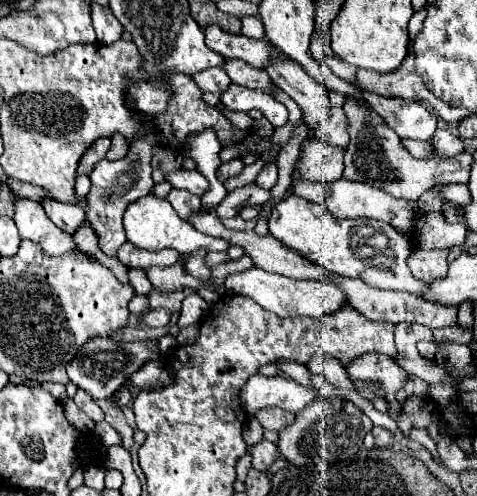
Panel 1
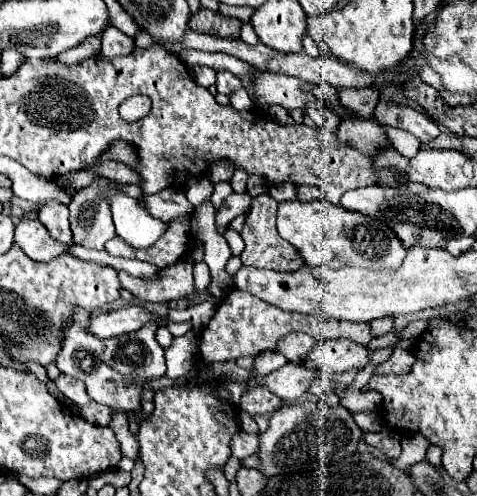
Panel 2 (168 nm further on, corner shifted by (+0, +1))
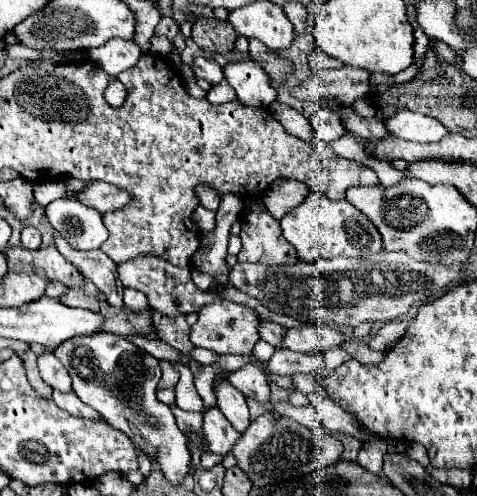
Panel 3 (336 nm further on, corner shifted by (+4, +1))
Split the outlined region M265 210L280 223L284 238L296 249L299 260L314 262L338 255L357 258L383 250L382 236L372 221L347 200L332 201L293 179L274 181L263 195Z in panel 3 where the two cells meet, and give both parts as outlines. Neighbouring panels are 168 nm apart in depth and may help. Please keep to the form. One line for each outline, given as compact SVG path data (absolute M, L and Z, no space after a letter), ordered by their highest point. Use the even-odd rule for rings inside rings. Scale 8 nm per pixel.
M280 178L268 187L262 200L265 210L271 212L272 218L280 222L284 214L300 205L309 193L310 188L302 181Z
M317 192L309 193L300 205L284 214L279 223L284 238L302 261L314 262L338 255L357 258L383 250L380 232L364 213L347 200L332 201Z

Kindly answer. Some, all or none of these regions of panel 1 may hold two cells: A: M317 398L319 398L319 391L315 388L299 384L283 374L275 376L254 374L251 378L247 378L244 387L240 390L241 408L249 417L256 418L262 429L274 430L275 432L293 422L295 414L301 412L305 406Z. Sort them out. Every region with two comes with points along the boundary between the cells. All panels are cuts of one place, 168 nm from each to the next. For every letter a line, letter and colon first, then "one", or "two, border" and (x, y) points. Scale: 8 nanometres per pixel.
A: two, border (294, 414), (288, 409), (270, 406), (260, 408), (254, 416)

